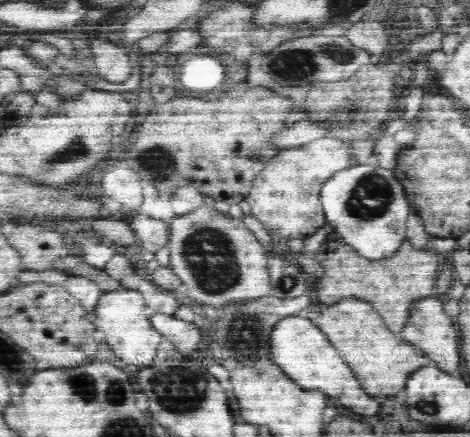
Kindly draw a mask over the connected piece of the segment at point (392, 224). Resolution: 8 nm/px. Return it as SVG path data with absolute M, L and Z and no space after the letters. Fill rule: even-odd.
M373 161L351 166L322 186L321 204L327 223L358 256L375 261L390 259L407 240L410 200L393 169L382 168Z

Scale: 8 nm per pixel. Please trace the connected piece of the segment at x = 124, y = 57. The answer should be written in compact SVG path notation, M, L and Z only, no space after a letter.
M89 38L87 46L96 58L96 70L100 76L111 83L120 84L126 82L131 73L130 56L131 52L114 46L114 42Z

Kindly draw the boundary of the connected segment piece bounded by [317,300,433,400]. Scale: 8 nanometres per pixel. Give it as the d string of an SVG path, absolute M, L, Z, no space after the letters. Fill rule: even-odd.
M342 300L341 303L325 306L322 310L317 327L328 339L344 362L354 370L360 378L364 390L372 396L384 394L392 400L406 388L410 374L418 372L420 368L433 365L432 360L426 358L416 348L404 344L378 316L378 313L367 303L361 300Z

